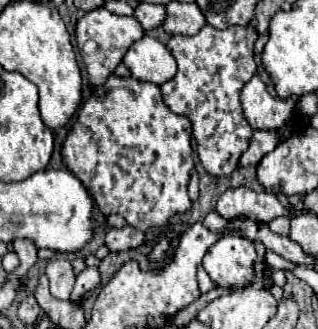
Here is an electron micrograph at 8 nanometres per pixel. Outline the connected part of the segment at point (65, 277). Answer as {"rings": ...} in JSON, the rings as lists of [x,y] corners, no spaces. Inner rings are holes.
{"rings":[[[62,258],[50,260],[46,266],[46,276],[52,296],[60,300],[69,300],[76,281],[71,262]]]}

